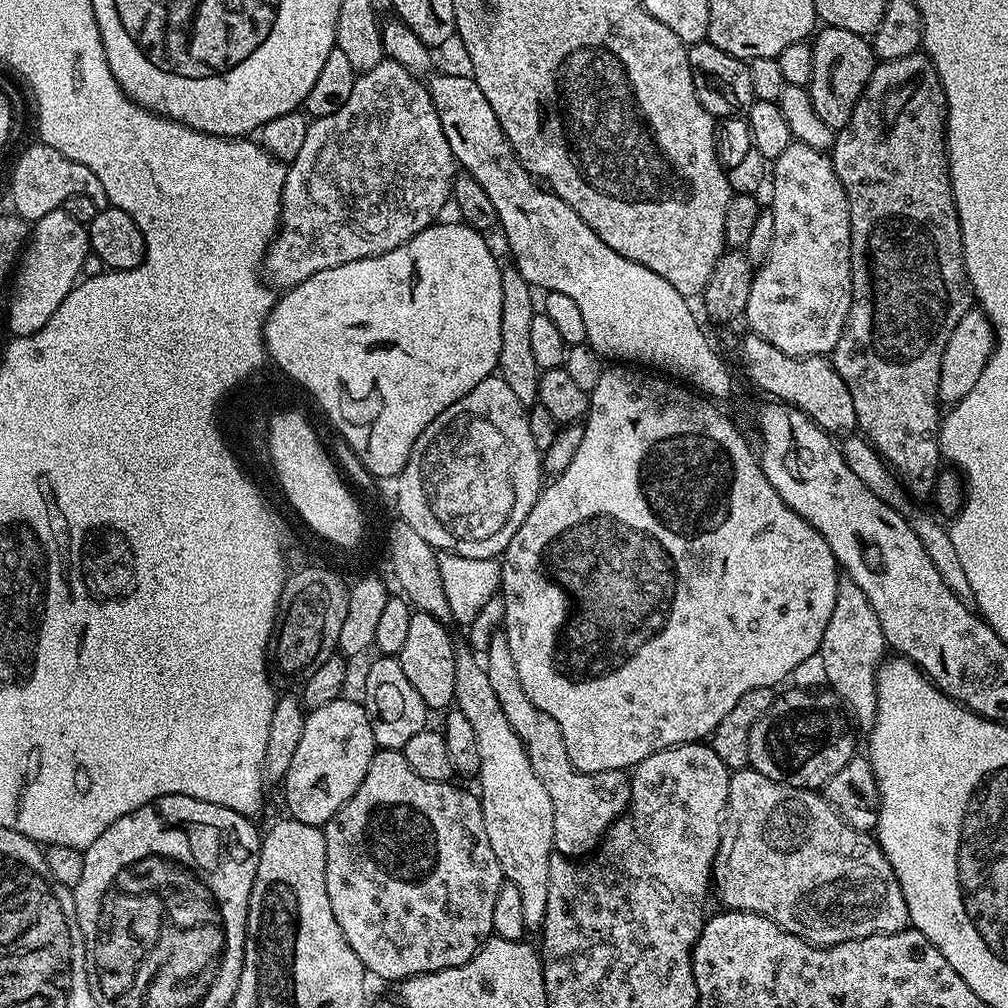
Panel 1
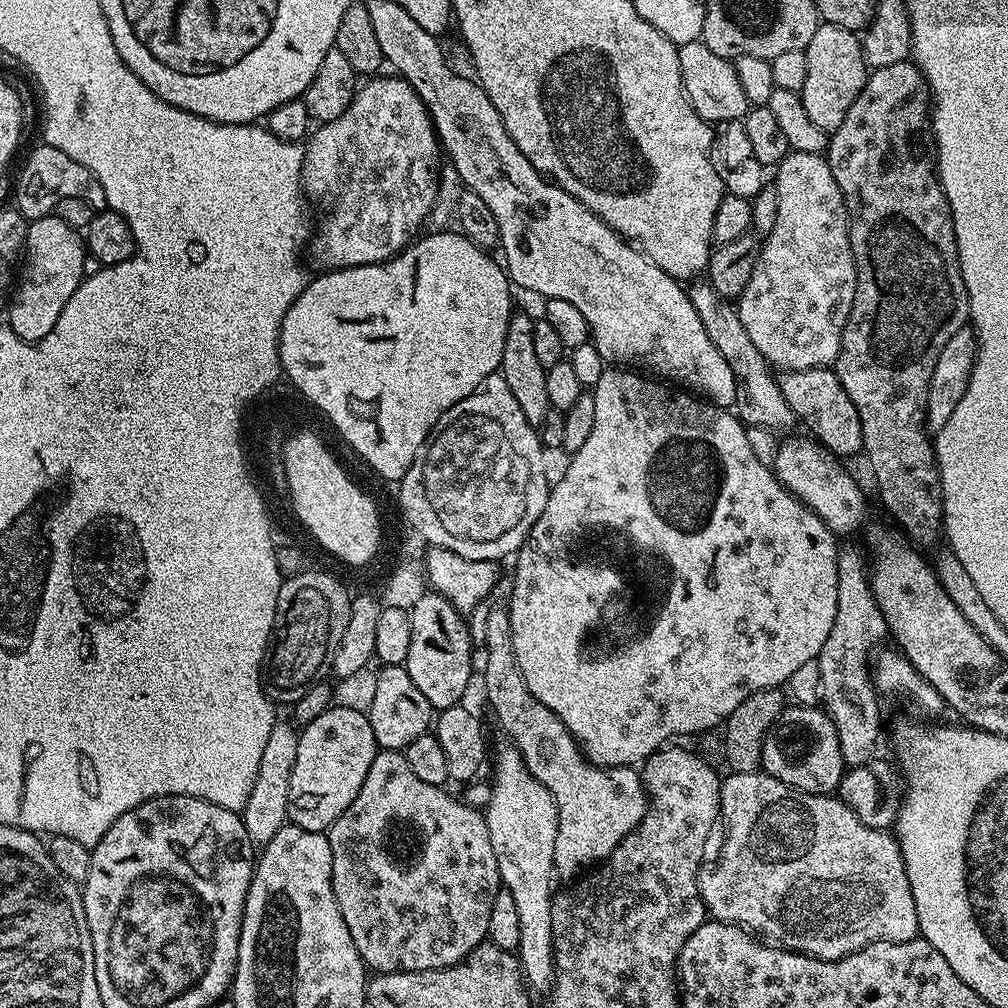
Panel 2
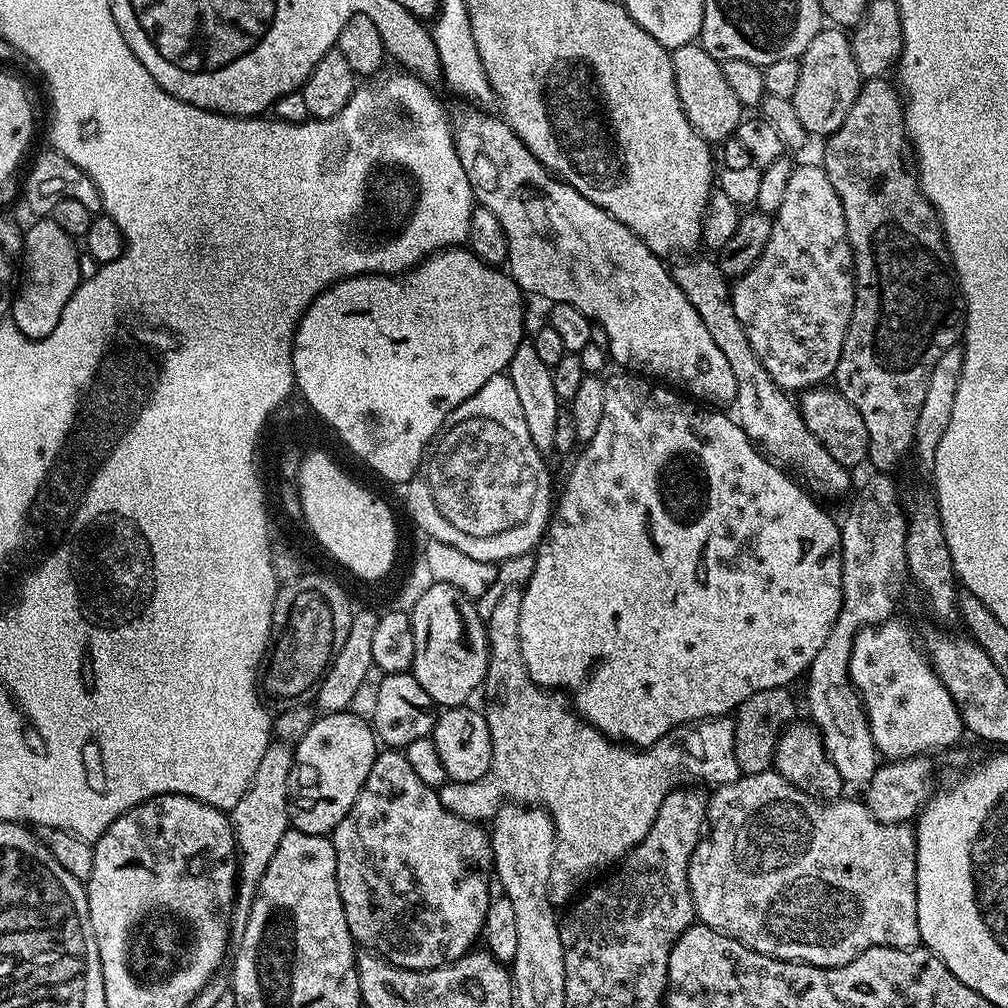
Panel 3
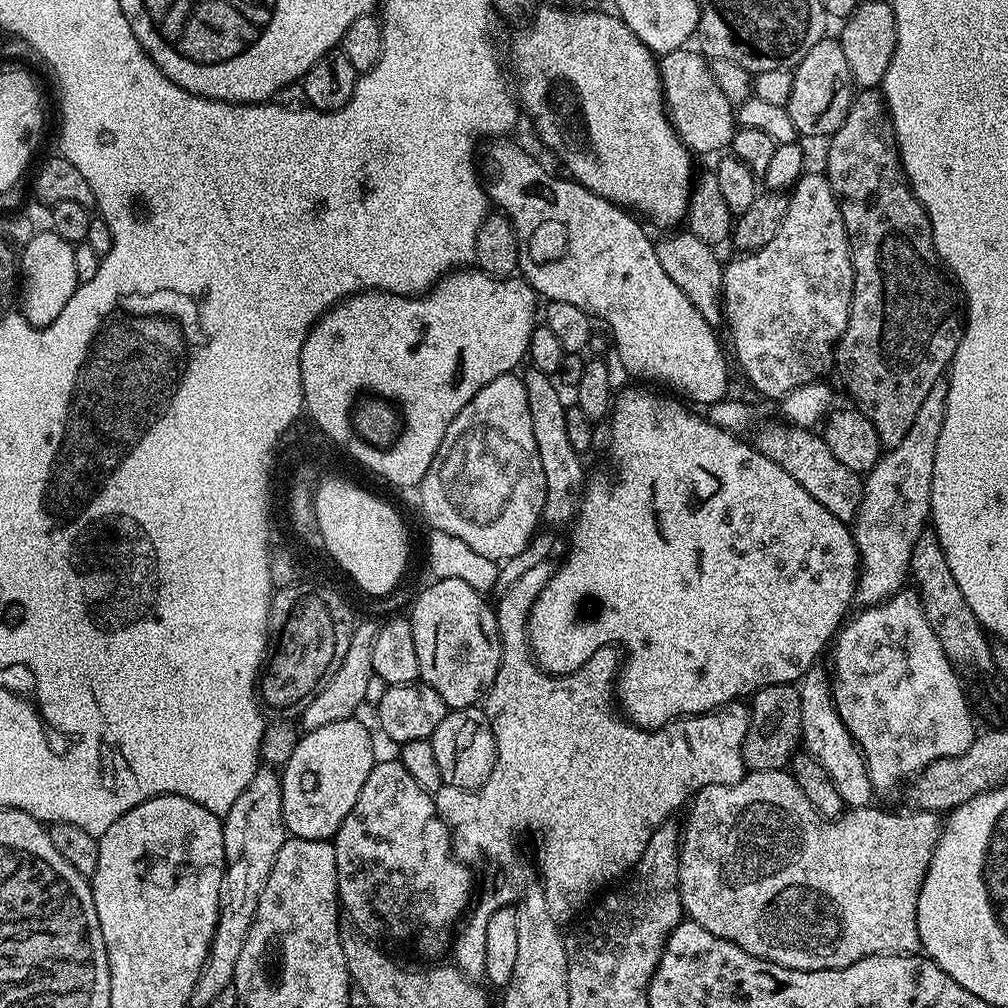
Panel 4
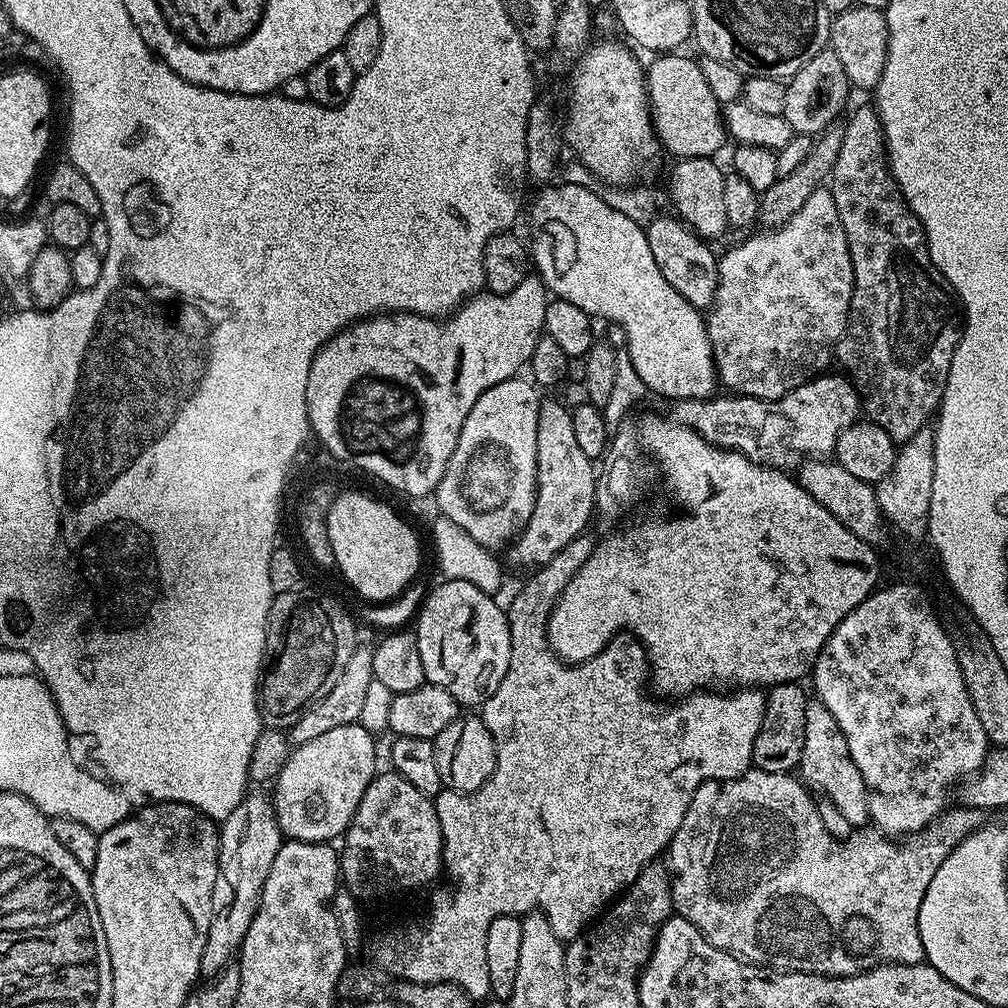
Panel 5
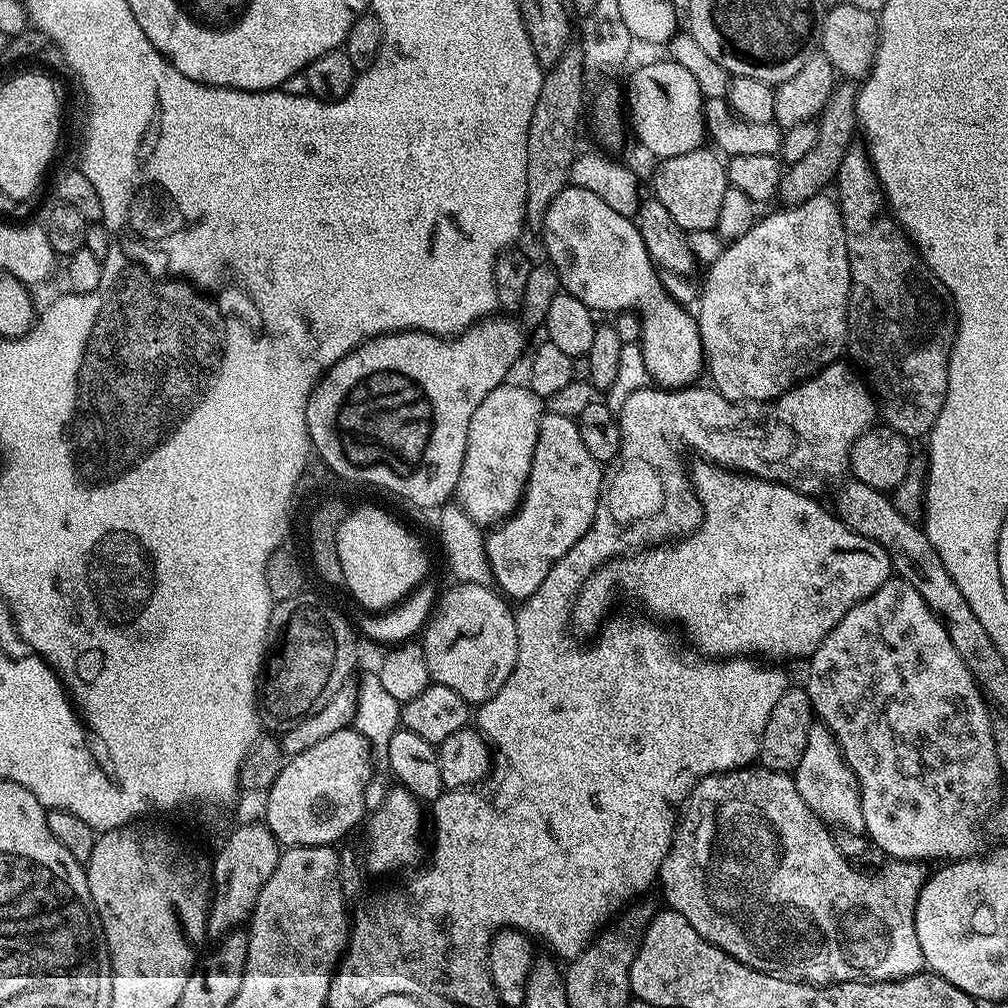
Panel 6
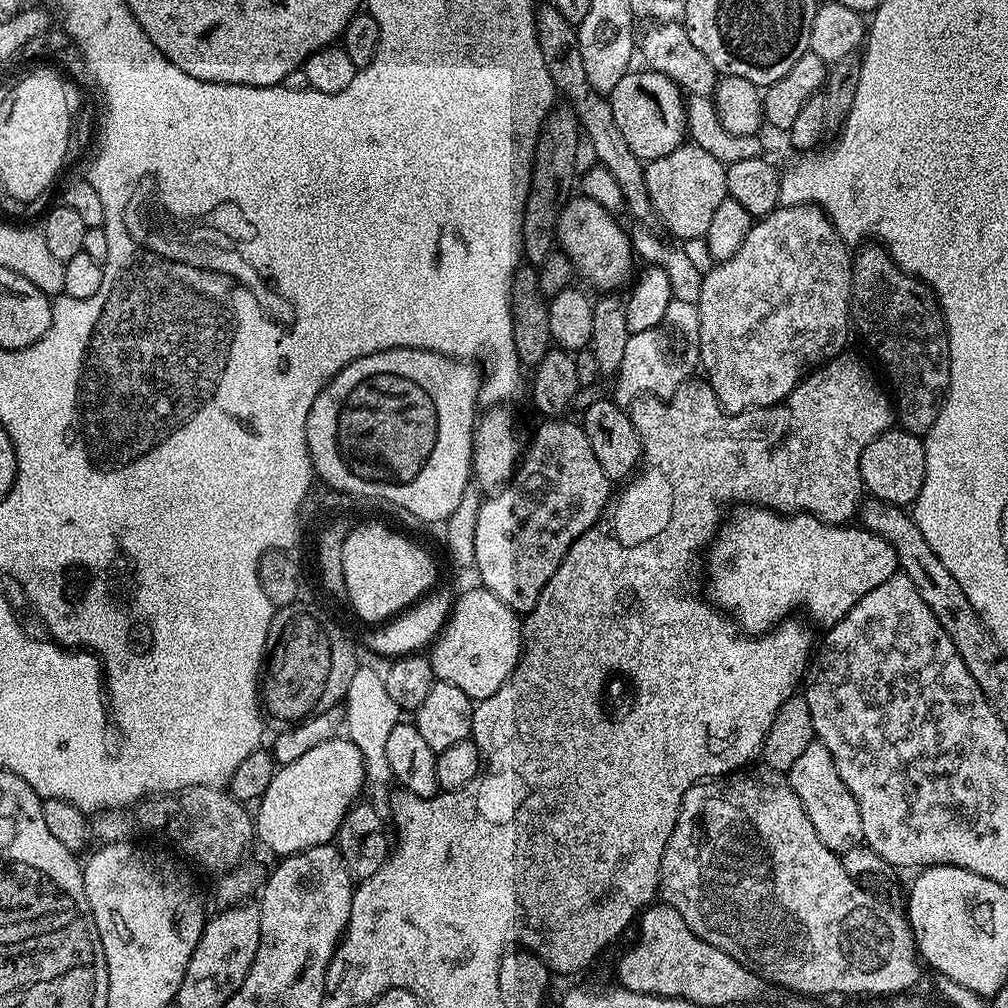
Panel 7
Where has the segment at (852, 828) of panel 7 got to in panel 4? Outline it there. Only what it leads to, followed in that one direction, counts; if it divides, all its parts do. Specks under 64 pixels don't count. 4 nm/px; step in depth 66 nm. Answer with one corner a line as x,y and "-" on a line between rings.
813,666
802,681
802,748
808,751
805,753
811,759
820,763
822,770
826,770
826,774
834,782
838,794
849,809
867,808
873,803
872,796
874,797
870,774
866,770
864,756
860,753
855,738
838,714
836,700
832,697
832,682
829,673
825,672
820,666

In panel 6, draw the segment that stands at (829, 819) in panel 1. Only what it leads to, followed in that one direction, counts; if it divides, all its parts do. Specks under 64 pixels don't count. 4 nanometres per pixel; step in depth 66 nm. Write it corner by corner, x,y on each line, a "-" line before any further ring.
749,766
734,772
722,772
715,776
707,776
696,783
682,808
676,826
676,835
672,837
672,845
660,867
659,887
664,887
664,900
671,911
682,914
698,934
706,942
718,946
726,954
730,954
738,962
750,966
759,972
771,976
781,976
784,980
800,980
803,984
841,984
855,980
901,980
925,971
922,946
918,946
918,930
916,929
916,903
926,879
925,865
914,860
892,860
889,868
867,876
864,872
855,872
847,856
836,848
836,842
829,825
802,802
802,794
798,794
796,781
787,772
775,772
763,766

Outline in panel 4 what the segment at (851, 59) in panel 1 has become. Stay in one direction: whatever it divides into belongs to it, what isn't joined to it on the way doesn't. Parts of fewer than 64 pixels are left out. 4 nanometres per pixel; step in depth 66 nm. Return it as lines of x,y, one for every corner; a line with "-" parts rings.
839,39
820,40
818,46
814,46
814,50
810,50
810,54
806,54
806,58
796,65
792,77
794,86
790,90
790,102
786,107
797,133
801,137
831,137
842,126
854,95
850,66
846,66
846,54
842,54

